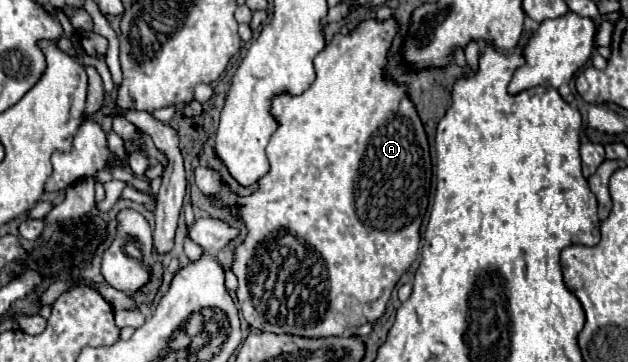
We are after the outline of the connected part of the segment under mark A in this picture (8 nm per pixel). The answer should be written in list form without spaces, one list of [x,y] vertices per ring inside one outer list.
[[[394,16],[388,20],[376,20],[376,18],[364,20],[354,30],[350,30],[348,34],[334,34],[332,40],[326,44],[326,48],[314,58],[316,80],[312,82],[312,86],[298,96],[284,92],[272,100],[272,116],[278,122],[278,128],[272,134],[270,144],[266,148],[270,172],[260,178],[260,186],[256,192],[252,192],[250,196],[238,196],[230,190],[230,186],[226,182],[222,182],[220,172],[216,172],[212,168],[204,168],[204,166],[198,166],[194,171],[195,182],[198,184],[198,188],[202,190],[202,194],[206,194],[214,206],[220,206],[220,208],[232,206],[234,212],[240,216],[240,220],[248,228],[246,238],[234,250],[232,272],[238,278],[236,298],[238,298],[242,316],[250,324],[250,328],[254,328],[254,330],[274,332],[274,334],[312,336],[312,338],[316,338],[316,336],[342,336],[348,326],[360,326],[364,322],[374,322],[384,314],[386,304],[390,300],[390,294],[396,288],[400,276],[416,260],[416,254],[420,248],[420,224],[422,224],[420,210],[426,210],[426,206],[428,206],[432,164],[430,164],[428,138],[426,138],[422,120],[416,112],[416,106],[408,96],[408,86],[398,84],[396,80],[386,76],[388,52],[390,52],[390,46],[392,46],[392,40],[396,34],[398,34],[398,22]]]

